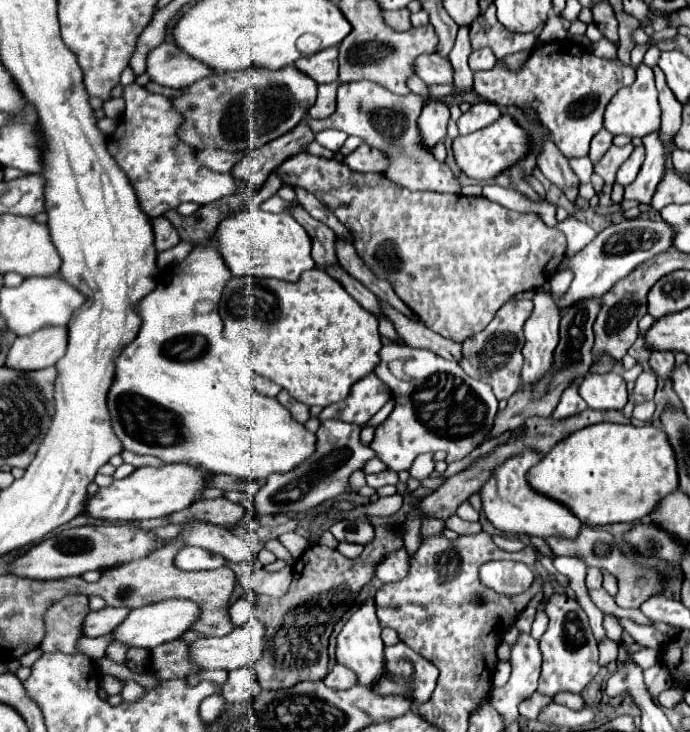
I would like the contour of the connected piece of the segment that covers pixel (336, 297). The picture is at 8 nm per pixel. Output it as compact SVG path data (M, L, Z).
M318 267L304 271L300 281L294 283L268 277L232 277L222 291L220 317L224 321L224 335L228 335L228 329L240 329L244 339L252 341L252 369L308 407L326 407L348 397L350 387L372 373L380 361L378 351L382 341L376 317L354 301L336 279Z

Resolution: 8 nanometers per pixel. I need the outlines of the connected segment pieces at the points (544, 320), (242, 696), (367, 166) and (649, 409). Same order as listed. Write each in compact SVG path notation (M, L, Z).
M548 293L534 295L534 311L524 325L526 345L524 353L524 367L520 373L522 385L536 385L552 369L554 349L558 345L558 323L560 315L558 309Z
M252 667L230 671L226 683L222 685L222 697L228 703L248 701L248 697L256 697L258 691L260 691L260 685L256 681L256 673Z
M360 145L356 151L344 157L344 163L356 171L374 171L384 173L388 169L388 157L380 149L372 149L368 145Z
M650 401L650 403L642 403L642 405L636 405L634 407L634 419L640 419L640 421L650 421L650 417L652 417L652 413L654 413L654 403Z

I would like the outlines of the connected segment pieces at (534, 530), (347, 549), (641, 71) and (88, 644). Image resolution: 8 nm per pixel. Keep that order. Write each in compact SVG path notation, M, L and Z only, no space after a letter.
M528 451L516 455L516 459L508 459L504 467L498 469L498 475L494 473L490 481L482 487L482 505L488 521L502 533L526 533L536 537L550 537L550 535L562 535L562 537L576 537L580 531L580 521L568 513L564 505L558 501L552 501L536 491L530 489L526 481L526 473L532 465L536 465L542 459L540 453Z
M338 543L336 547L344 557L358 557L364 549L364 545L358 545L358 543Z
M640 63L636 69L636 81L630 87L624 87L612 97L608 109L604 113L604 129L612 135L628 135L628 137L644 137L660 129L660 105L658 91L654 85L654 71Z
M104 635L104 637L96 637L90 641L80 641L80 649L90 657L90 659L100 659L106 653L106 647L112 643L112 635Z

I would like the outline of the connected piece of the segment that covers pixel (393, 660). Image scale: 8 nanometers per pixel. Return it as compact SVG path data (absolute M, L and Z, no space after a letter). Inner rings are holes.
M398 643L384 649L384 677L372 687L378 695L404 695L412 699L412 705L422 705L430 699L438 669L412 651L408 645Z

